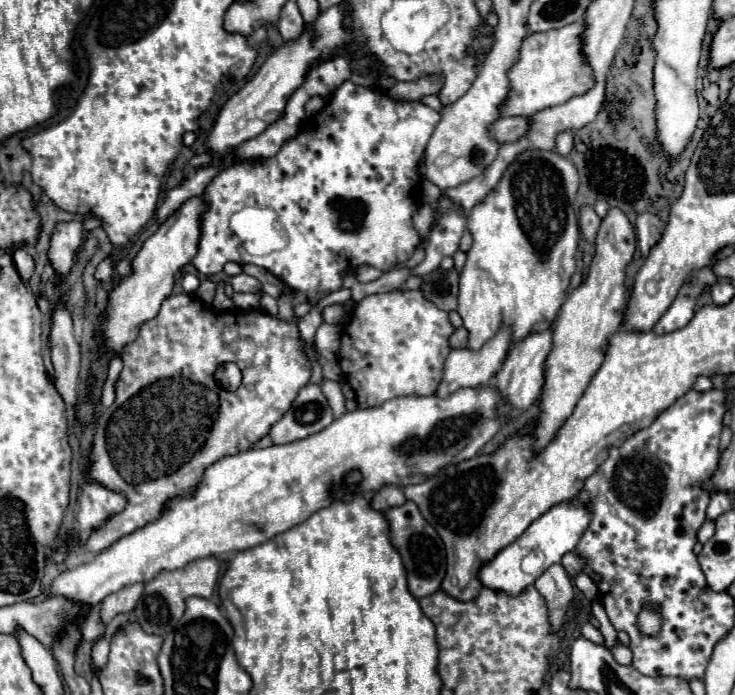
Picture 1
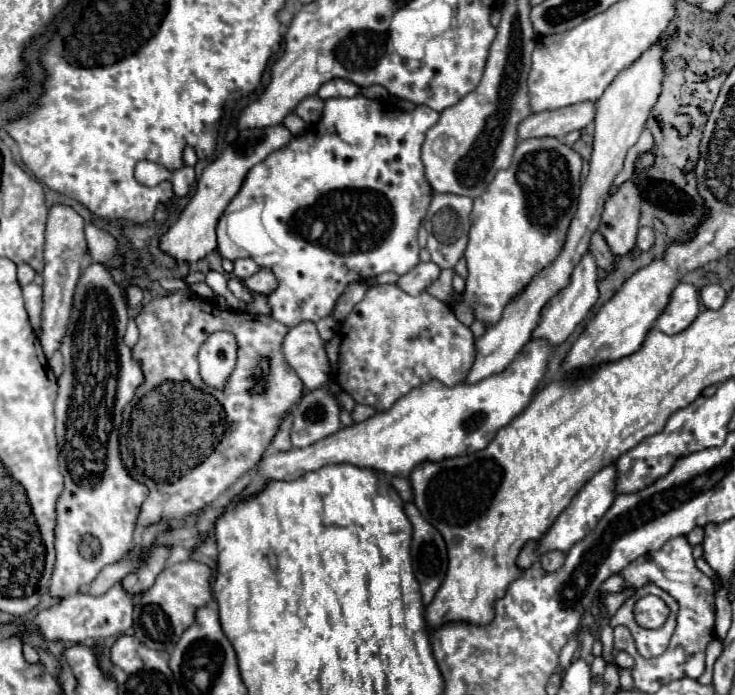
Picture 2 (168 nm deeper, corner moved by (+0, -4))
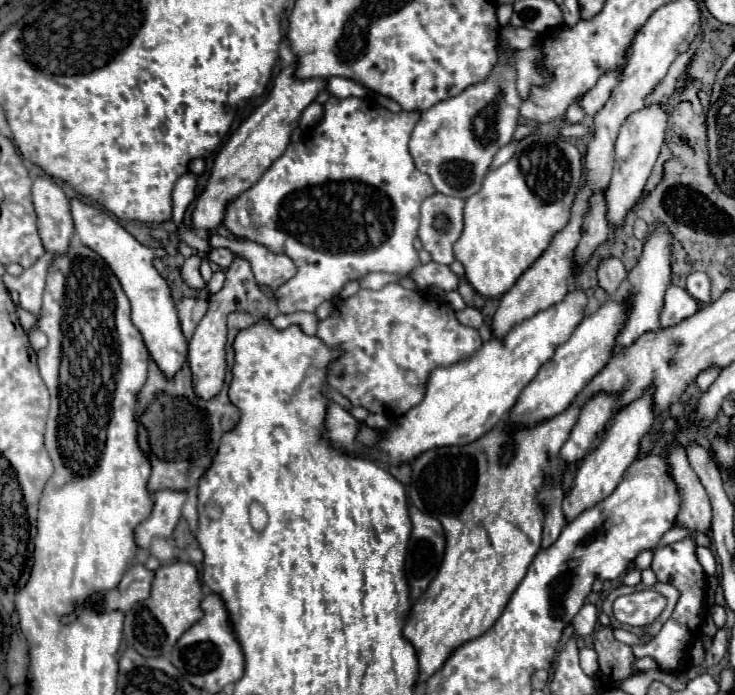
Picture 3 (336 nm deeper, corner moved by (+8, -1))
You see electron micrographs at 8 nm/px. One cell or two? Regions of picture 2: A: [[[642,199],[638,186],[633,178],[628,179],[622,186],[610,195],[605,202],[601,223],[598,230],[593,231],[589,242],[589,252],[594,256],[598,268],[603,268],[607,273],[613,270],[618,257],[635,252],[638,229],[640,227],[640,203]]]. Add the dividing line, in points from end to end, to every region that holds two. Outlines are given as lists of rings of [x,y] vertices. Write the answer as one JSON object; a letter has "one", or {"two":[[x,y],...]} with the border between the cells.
{"A":{"two":[[598,230],[608,250],[616,258]]}}

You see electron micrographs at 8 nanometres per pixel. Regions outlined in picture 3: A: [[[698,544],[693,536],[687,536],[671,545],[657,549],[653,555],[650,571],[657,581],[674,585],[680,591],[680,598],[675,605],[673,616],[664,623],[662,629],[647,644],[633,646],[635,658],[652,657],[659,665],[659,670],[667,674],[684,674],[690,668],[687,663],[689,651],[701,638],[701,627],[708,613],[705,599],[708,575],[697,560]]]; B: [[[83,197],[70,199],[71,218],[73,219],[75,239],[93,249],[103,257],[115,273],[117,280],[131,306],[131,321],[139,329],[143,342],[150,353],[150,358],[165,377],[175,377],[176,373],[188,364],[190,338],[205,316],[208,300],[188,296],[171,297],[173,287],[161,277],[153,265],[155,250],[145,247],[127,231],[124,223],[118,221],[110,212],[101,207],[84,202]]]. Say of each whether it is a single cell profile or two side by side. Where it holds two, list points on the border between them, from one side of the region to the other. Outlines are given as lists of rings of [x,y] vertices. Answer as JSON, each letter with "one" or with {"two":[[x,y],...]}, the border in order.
{"A":"one","B":{"two":[[176,299],[175,309],[178,321],[182,334],[187,340]]}}

